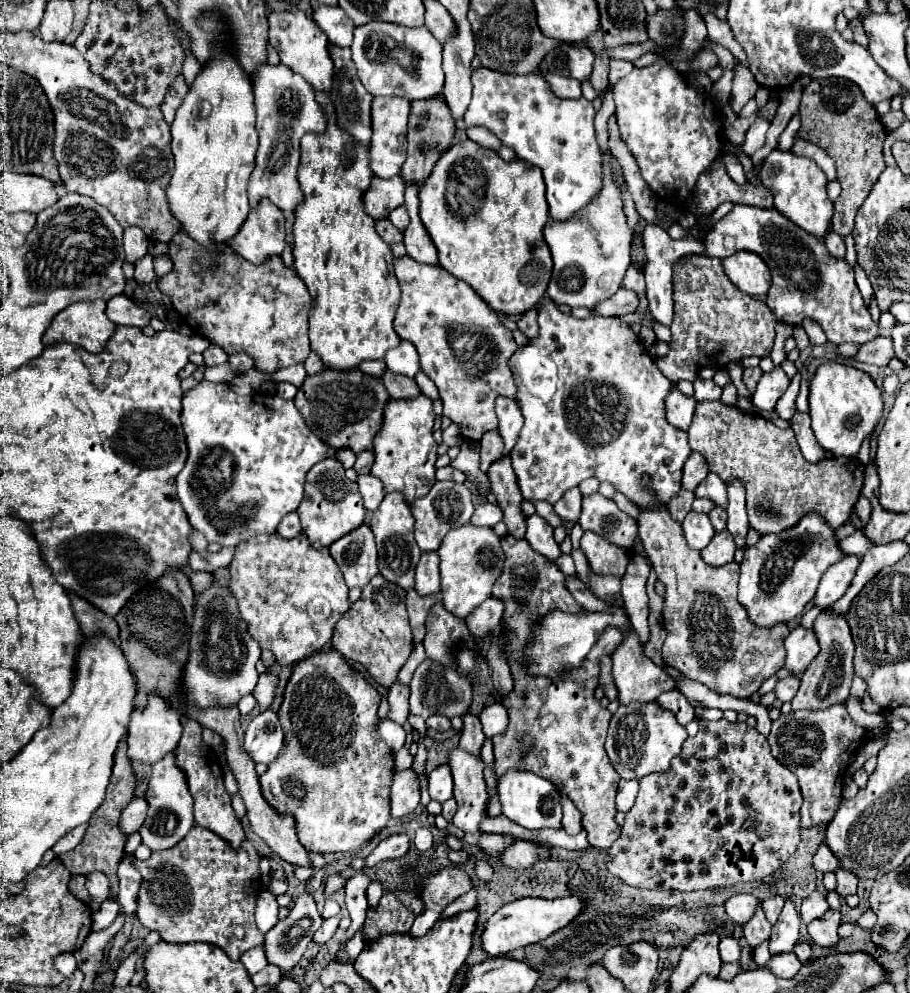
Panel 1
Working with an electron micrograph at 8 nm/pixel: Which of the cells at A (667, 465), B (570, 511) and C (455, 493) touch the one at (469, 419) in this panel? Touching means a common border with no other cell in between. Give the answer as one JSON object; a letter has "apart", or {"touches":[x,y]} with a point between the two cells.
{"A":{"touches":[513,373]},"B":"apart","C":"apart"}

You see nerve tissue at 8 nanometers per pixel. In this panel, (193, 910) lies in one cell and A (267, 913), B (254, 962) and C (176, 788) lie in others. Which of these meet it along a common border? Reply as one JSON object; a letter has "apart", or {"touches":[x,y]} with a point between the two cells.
{"A":{"touches":[254,915]},"B":{"touches":[249,949]},"C":{"touches":[175,843]}}

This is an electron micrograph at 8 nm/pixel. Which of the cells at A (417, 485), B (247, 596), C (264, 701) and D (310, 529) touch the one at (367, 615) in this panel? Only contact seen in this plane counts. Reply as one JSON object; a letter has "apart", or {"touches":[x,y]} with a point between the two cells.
{"A":"apart","B":{"touches":[336,624]},"C":"apart","D":"apart"}

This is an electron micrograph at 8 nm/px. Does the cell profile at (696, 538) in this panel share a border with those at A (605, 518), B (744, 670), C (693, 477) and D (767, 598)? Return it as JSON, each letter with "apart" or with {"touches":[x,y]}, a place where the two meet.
{"A":"apart","B":{"touches":[686,540]},"C":"apart","D":"apart"}

